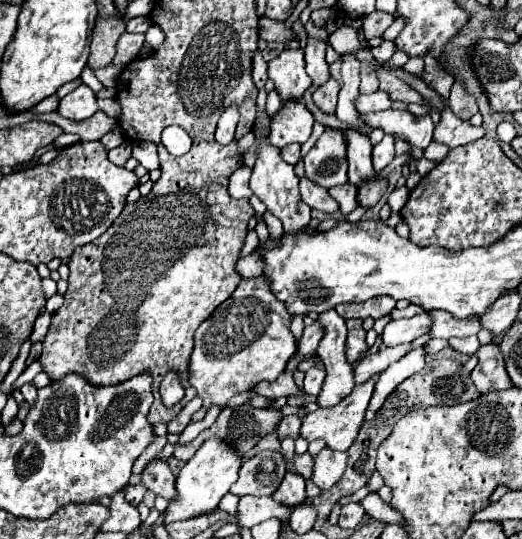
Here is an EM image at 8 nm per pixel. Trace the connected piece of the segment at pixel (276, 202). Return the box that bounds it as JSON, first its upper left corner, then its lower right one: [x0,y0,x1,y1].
[249,133,311,233]

